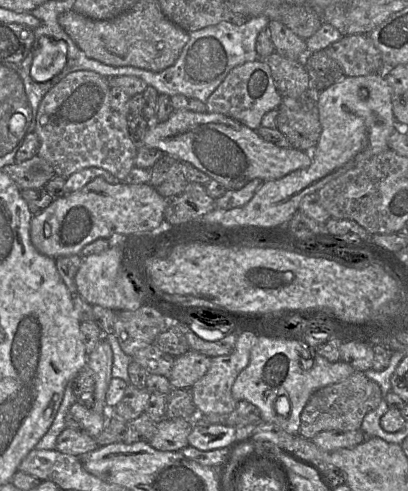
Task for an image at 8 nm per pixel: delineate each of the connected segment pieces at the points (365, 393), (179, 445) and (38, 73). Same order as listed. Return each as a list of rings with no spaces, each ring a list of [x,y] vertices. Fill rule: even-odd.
[[[354,371],[343,381],[320,388],[311,395],[301,413],[298,435],[312,440],[317,433],[322,431],[361,429],[365,415],[377,408],[381,399],[380,386],[366,377],[364,372]]]
[[[163,418],[156,424],[156,432],[148,443],[160,451],[180,451],[188,446],[192,428],[193,420]]]
[[[42,36],[31,66],[31,78],[36,82],[47,82],[59,74],[66,66],[66,63],[66,43],[48,36]]]

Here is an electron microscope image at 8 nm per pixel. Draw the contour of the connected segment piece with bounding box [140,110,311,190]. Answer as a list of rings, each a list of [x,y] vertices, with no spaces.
[[[174,110],[167,121],[154,121],[152,123],[140,146],[157,148],[166,155],[192,164],[198,170],[210,176],[211,179],[222,184],[226,190],[239,190],[256,178],[263,181],[280,179],[293,171],[307,168],[311,164],[310,151],[278,147],[265,141],[256,131],[236,120],[222,114],[208,112],[197,113],[189,110]]]

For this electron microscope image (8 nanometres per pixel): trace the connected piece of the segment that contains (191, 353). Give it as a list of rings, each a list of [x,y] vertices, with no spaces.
[[[191,349],[175,357],[173,367],[167,376],[171,387],[191,388],[207,372],[210,363],[211,357]]]

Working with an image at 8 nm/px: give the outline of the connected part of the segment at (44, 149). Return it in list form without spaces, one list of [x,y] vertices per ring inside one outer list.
[[[76,71],[52,87],[40,102],[35,133],[40,140],[37,155],[46,160],[57,176],[69,178],[83,169],[104,169],[124,181],[138,153],[138,144],[128,130],[129,117],[114,111],[110,105],[108,78],[93,71]]]

